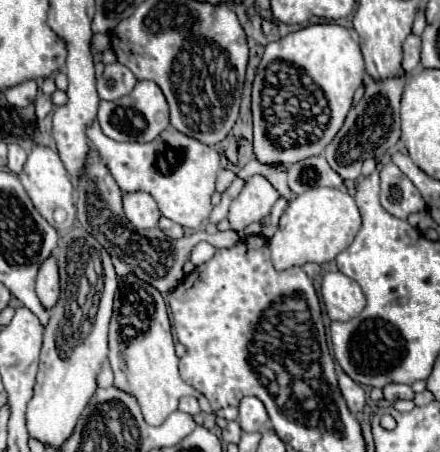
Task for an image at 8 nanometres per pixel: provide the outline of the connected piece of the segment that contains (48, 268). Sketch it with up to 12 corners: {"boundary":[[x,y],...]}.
{"boundary":[[54,258],[40,266],[36,294],[46,310],[54,308],[60,294]]}

